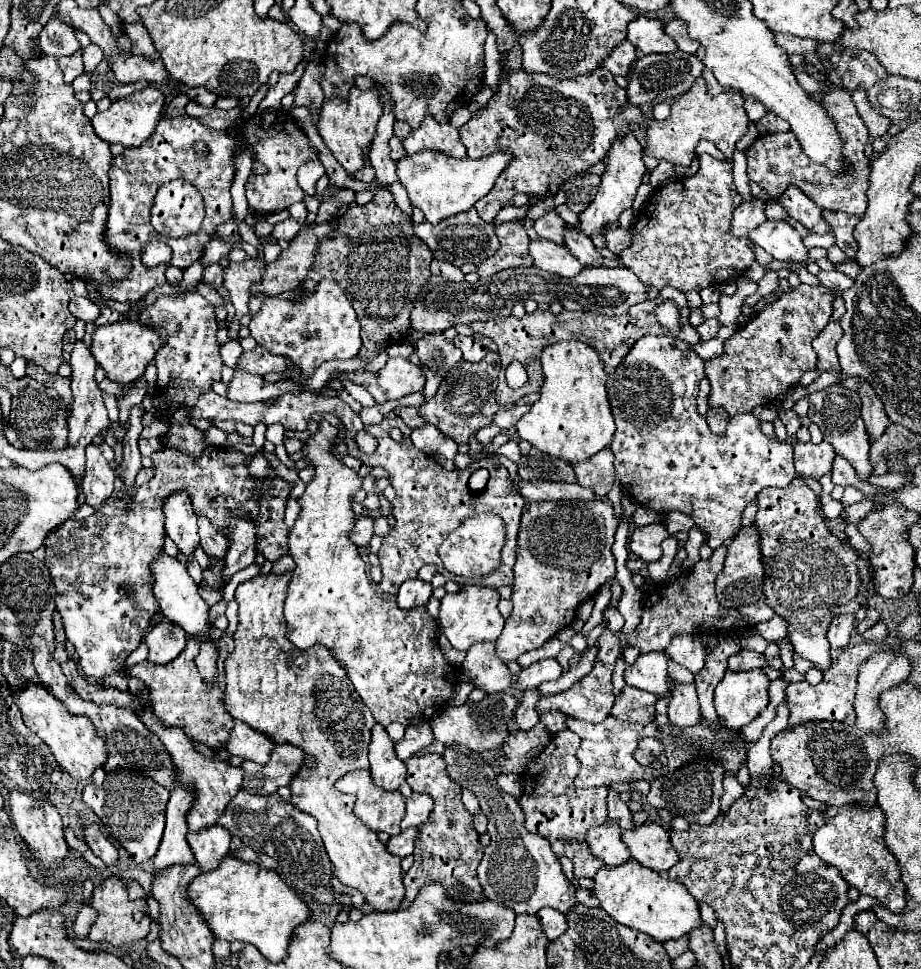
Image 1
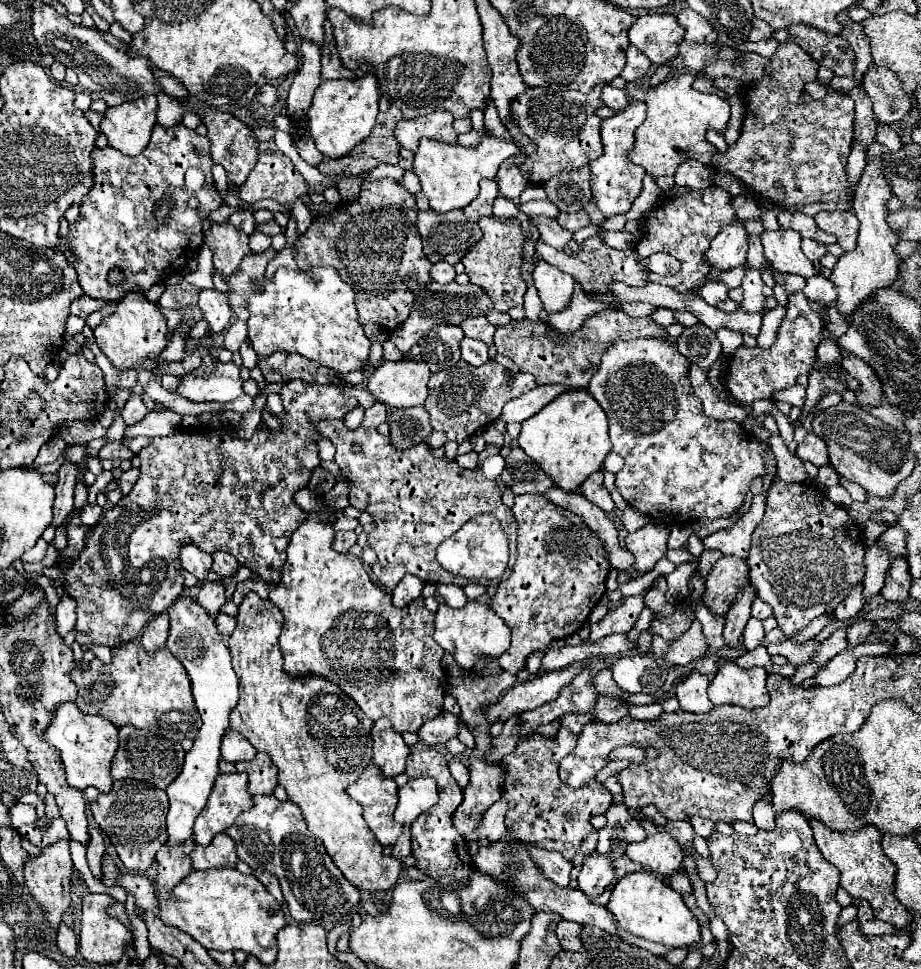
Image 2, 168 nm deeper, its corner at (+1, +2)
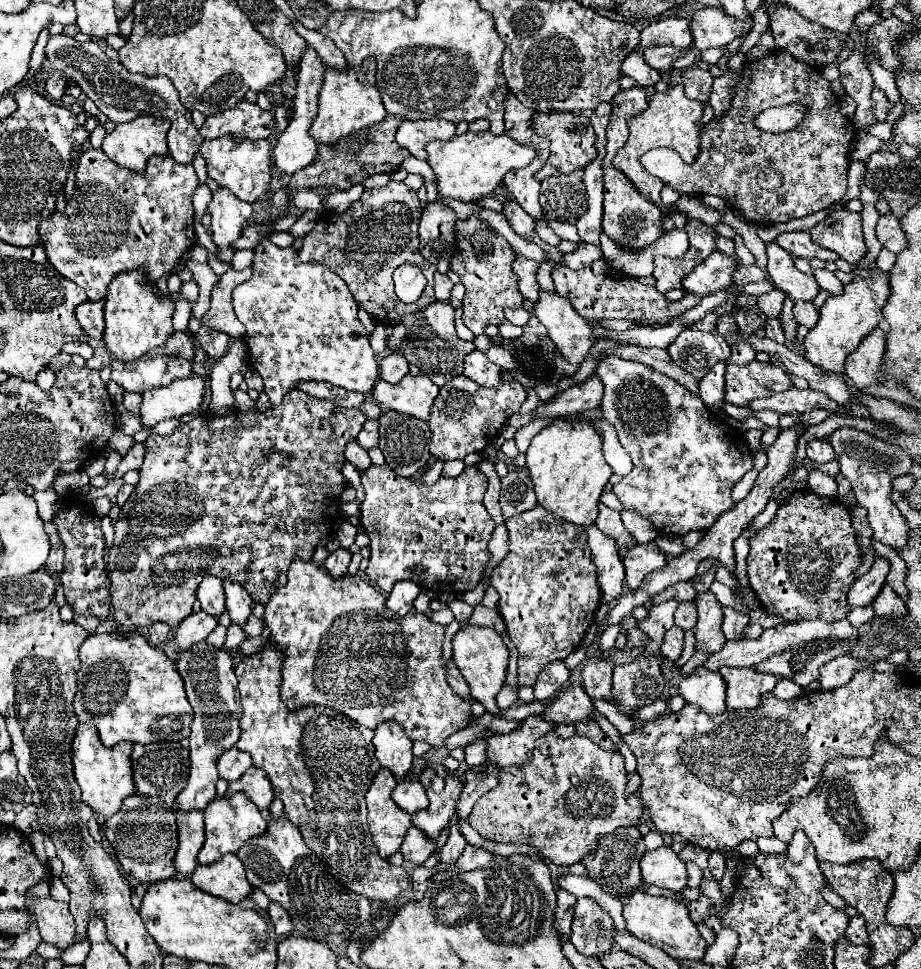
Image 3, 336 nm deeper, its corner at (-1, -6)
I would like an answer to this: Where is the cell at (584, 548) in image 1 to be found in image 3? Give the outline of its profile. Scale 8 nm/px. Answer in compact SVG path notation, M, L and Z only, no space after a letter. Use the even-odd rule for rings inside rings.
M541 504L505 520L505 526L509 528L509 554L493 570L491 586L499 592L499 612L505 620L511 642L519 650L517 682L519 686L533 686L545 664L563 660L583 642L587 628L595 622L595 610L601 604L601 588L597 582L595 564L591 562L585 528L563 524L563 520L551 516L551 512L547 512Z

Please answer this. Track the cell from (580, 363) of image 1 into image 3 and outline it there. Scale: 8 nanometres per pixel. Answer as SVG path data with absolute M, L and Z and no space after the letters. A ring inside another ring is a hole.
M555 418L545 426L527 450L527 470L533 480L537 500L555 516L589 526L597 518L597 502L603 486L611 478L611 468L603 458L603 436L587 418Z

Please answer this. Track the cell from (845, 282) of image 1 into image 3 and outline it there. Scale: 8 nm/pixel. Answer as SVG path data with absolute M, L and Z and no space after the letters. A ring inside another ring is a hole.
M799 300L799 304L793 306L793 314L795 314L795 320L799 324L809 326L809 328L813 328L817 324L817 318L819 318L815 304L813 302L801 302L801 300Z

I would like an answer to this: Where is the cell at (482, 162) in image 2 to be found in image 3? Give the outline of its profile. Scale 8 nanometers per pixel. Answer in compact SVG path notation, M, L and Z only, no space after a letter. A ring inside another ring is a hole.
M465 132L449 142L433 140L425 146L425 152L427 162L435 172L435 188L439 198L453 198L461 202L475 202L477 198L491 194L503 182L503 176L509 170L523 168L535 158L535 148L521 146L507 134L495 136L491 132Z

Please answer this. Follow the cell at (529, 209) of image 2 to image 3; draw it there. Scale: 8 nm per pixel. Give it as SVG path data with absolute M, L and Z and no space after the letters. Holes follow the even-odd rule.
M549 220L549 226L551 226L551 228L557 232L557 236L561 236L563 240L575 240L575 242L579 242L579 236L577 236L577 228L575 228L575 224Z

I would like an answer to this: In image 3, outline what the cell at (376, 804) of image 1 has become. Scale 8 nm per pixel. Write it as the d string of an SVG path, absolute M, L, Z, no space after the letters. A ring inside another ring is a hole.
M381 768L365 796L367 800L367 822L379 856L389 858L395 854L403 842L405 832L411 826L411 816L403 814L401 808L393 802L391 792L395 790L397 780L387 768Z

